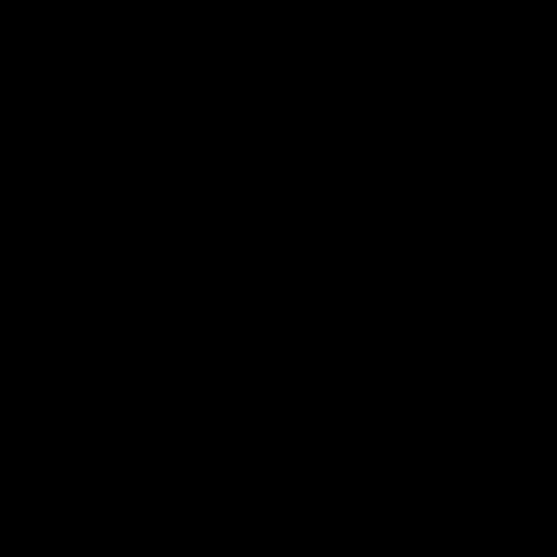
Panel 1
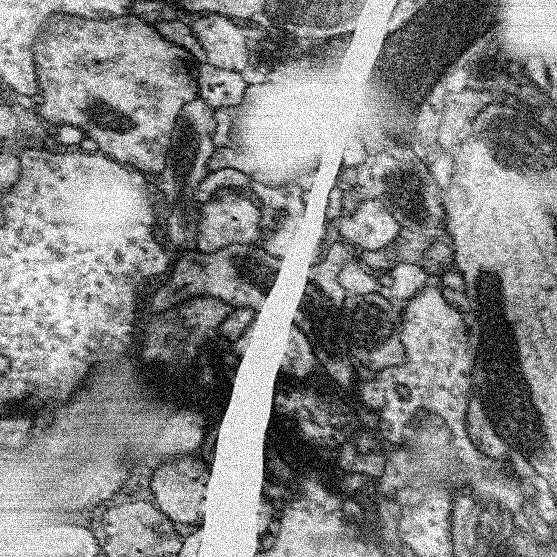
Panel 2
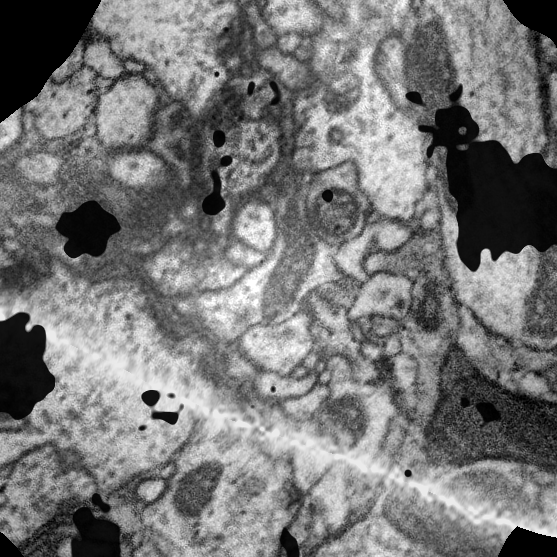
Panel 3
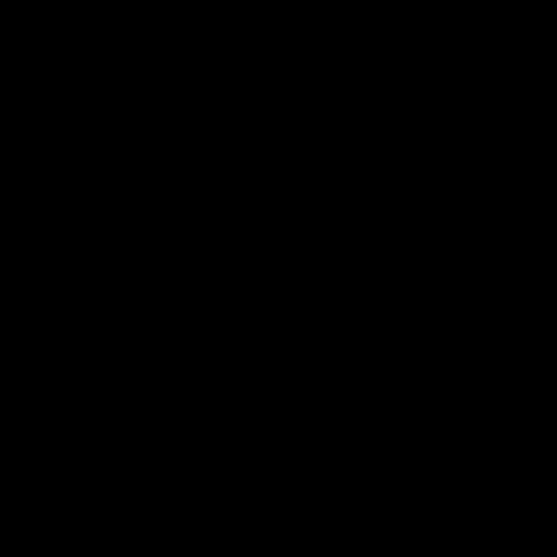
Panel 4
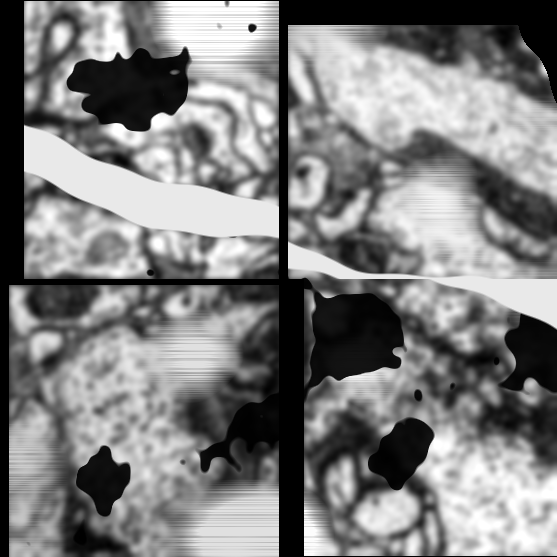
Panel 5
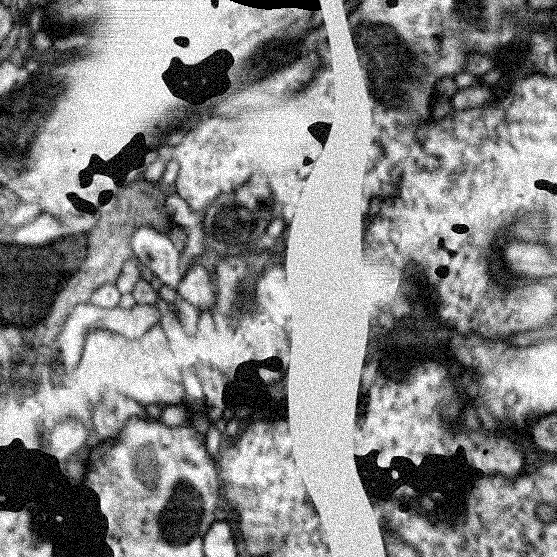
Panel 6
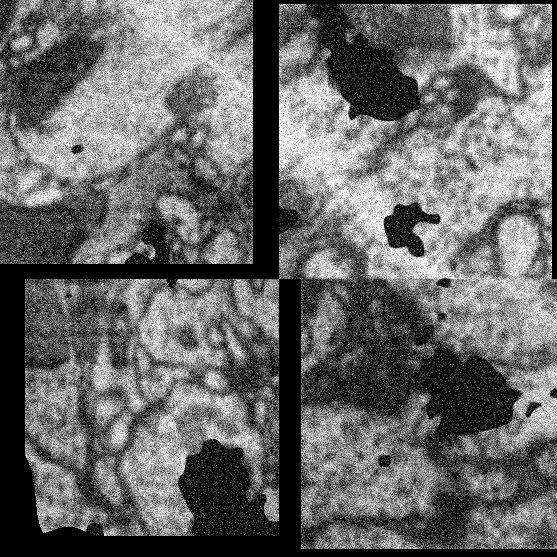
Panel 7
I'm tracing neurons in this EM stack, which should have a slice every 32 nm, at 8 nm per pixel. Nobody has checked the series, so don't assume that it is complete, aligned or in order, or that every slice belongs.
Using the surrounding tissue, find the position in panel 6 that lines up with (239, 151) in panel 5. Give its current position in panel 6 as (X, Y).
(138, 336)

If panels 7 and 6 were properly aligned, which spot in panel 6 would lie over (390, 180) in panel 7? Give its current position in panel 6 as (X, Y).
(427, 161)

